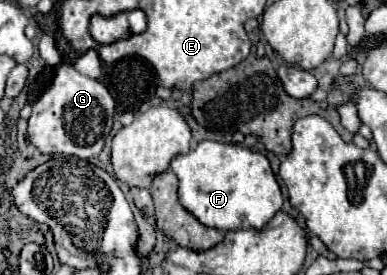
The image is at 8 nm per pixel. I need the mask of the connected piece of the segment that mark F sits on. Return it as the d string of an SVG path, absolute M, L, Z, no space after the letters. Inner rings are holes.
M201 141L193 151L175 157L171 171L179 177L179 203L205 227L223 231L261 229L283 205L269 159L245 145Z

